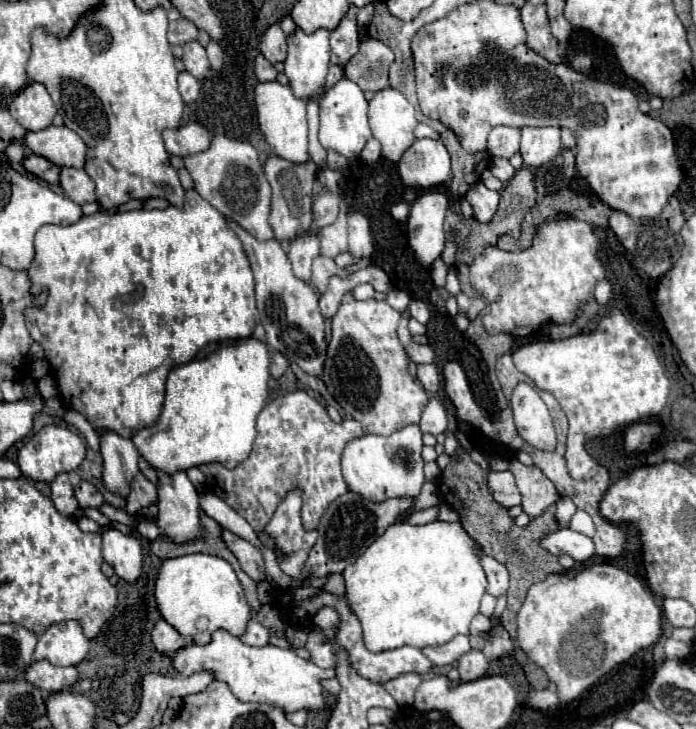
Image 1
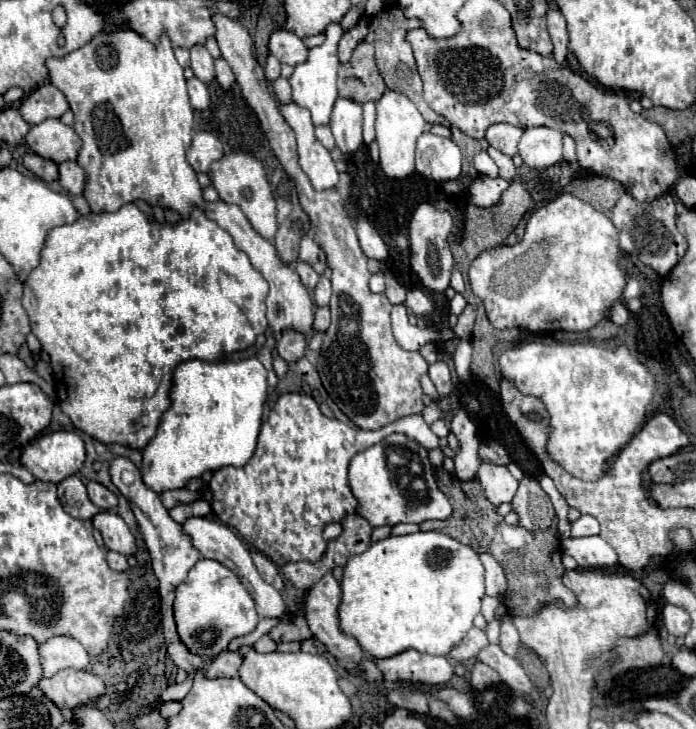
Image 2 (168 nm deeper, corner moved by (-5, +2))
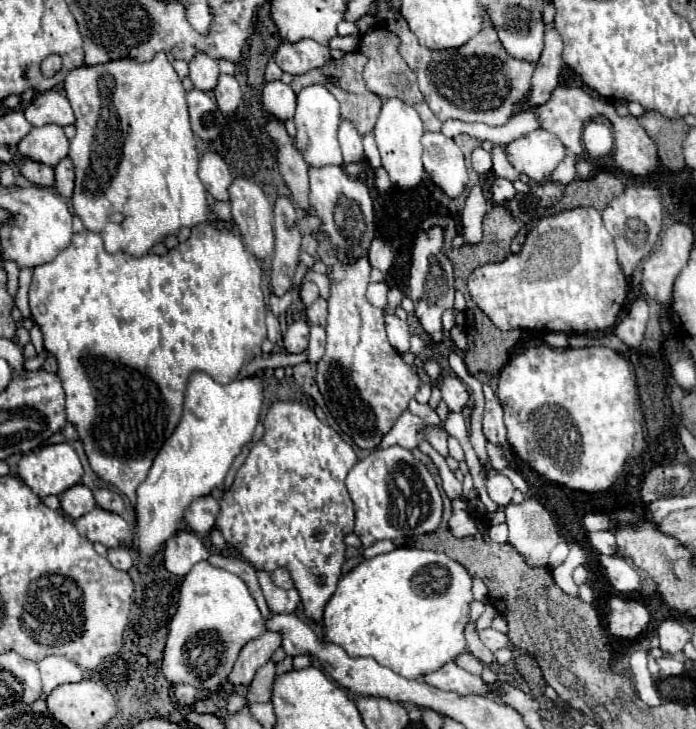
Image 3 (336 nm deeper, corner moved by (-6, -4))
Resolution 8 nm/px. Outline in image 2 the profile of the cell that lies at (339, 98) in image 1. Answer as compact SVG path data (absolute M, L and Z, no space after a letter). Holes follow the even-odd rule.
M337 98L331 112L331 132L335 136L337 148L343 154L351 154L363 146L363 106L351 98Z

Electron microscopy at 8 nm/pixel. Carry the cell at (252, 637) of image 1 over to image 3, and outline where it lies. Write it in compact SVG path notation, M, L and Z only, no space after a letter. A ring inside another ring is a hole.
M270 660L266 666L262 666L262 668L256 672L252 684L250 684L248 690L246 690L246 700L248 700L248 702L270 702L270 700L272 700L274 678L276 678L274 662Z

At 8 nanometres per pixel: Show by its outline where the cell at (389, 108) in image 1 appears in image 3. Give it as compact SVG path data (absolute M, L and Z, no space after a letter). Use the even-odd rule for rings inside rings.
M388 98L382 102L382 110L374 126L374 136L376 136L380 156L382 156L382 166L390 174L390 180L396 188L414 188L420 184L424 176L424 166L420 160L422 134L424 134L424 124L412 106L408 106L400 98Z

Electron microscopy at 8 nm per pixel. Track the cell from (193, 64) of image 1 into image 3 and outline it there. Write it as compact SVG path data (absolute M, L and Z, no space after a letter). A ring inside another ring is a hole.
M198 52L192 60L190 60L190 80L194 84L196 90L214 90L214 86L218 84L218 62L212 60L208 54Z

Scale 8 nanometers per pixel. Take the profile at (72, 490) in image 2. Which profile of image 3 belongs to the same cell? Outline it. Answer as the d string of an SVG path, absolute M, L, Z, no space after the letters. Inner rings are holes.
M76 484L72 488L68 488L62 496L60 496L60 502L62 502L62 508L66 510L66 514L78 518L78 516L84 516L86 512L94 510L96 508L96 500L94 500L94 494L88 486L84 484Z

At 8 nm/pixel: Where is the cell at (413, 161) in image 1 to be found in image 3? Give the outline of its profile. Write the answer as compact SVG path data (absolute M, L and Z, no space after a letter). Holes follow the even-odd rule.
M426 132L422 136L422 144L424 170L450 198L458 198L468 184L462 150L452 138L446 138L442 132Z

